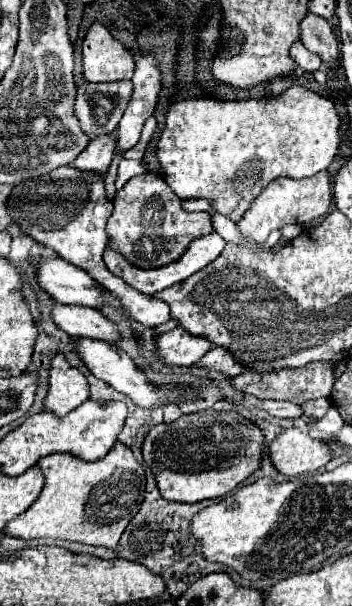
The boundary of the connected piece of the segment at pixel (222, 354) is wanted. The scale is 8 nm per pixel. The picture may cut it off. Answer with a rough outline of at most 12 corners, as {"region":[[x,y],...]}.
{"region":[[211,348],[203,360],[193,366],[237,376],[245,372],[231,352]]}

